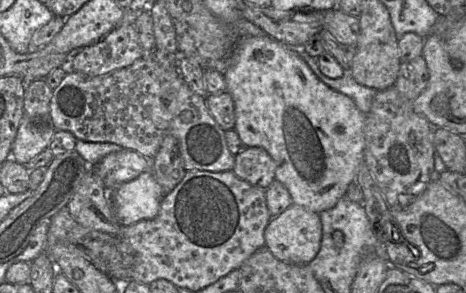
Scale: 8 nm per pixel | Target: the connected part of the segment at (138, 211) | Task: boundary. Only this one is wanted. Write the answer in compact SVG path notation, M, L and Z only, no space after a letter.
M152 170L118 186L111 193L115 214L123 226L157 216L164 192Z

